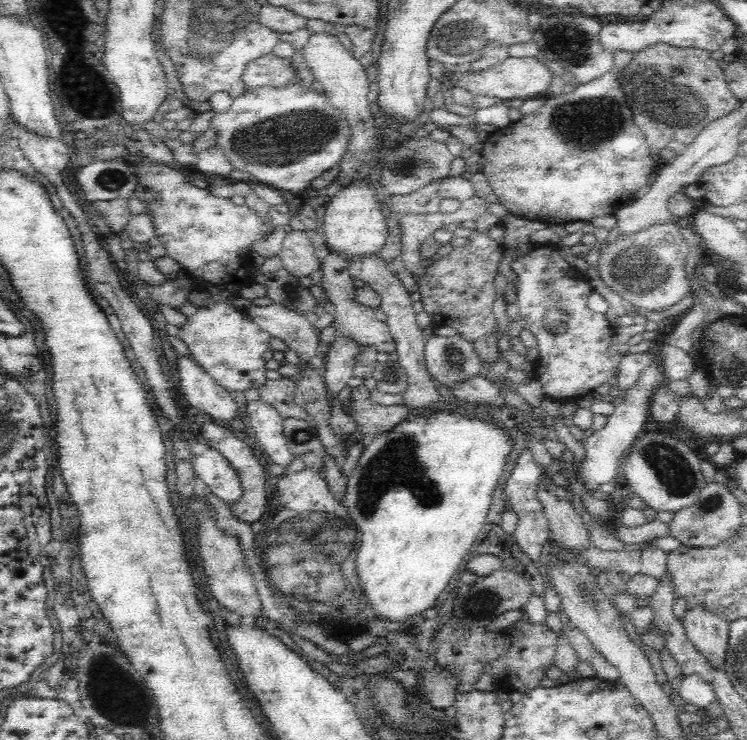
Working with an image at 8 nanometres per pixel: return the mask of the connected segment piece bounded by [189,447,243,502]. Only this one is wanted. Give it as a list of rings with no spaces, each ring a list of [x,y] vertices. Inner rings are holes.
[[[210,447],[203,454],[193,454],[189,459],[195,476],[206,484],[212,494],[224,502],[238,502],[243,492],[240,473],[220,451]]]

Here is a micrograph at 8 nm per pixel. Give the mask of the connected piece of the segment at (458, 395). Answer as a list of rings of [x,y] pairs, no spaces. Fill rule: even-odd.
[[[470,375],[451,386],[451,392],[457,400],[470,402],[490,402],[490,404],[502,404],[504,399],[500,391],[482,375]]]

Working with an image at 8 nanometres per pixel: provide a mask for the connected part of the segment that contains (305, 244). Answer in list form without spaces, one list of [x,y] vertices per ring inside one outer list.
[[[288,229],[288,234],[283,240],[279,256],[283,268],[296,279],[309,278],[319,270],[315,247],[308,240],[311,235],[306,231]]]

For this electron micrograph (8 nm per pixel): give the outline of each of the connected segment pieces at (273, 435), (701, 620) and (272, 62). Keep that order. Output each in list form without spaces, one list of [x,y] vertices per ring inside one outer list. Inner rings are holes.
[[[260,401],[244,402],[241,407],[247,422],[252,426],[252,436],[256,438],[258,447],[264,456],[270,458],[270,463],[278,464],[287,469],[294,462],[295,456],[290,452],[288,443],[283,435],[283,418],[269,404]]]
[[[700,604],[687,608],[682,616],[687,641],[694,645],[712,667],[723,666],[728,644],[728,631],[731,624],[723,617],[716,616],[706,606]]]
[[[273,53],[252,60],[244,69],[241,79],[245,92],[266,86],[288,88],[305,85],[302,78],[298,77],[298,67],[293,64],[292,58],[281,58]]]

